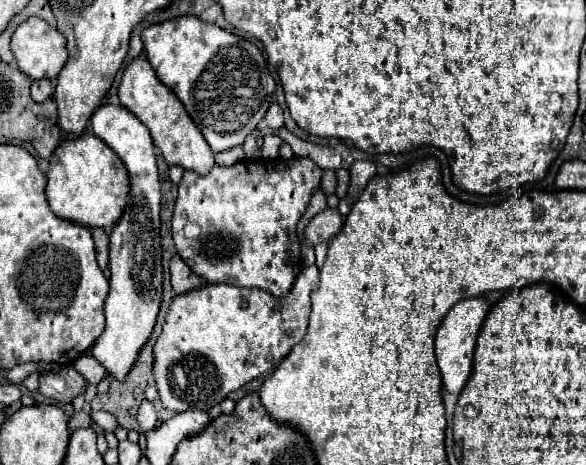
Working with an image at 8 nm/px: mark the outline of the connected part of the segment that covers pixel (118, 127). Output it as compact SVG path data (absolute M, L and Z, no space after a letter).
M105 103L91 117L93 133L105 141L125 163L131 177L129 205L113 227L111 241L111 291L105 301L107 327L93 345L93 357L117 381L125 379L135 365L143 345L149 341L163 297L163 265L161 265L161 235L159 235L159 175L155 163L155 147L149 129L125 107Z

